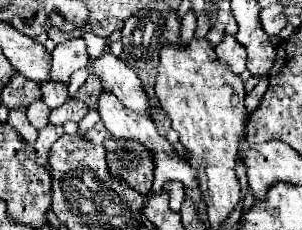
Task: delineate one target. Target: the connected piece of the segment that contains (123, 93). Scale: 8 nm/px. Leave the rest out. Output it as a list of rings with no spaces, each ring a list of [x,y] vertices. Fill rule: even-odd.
[[[105,51],[99,59],[91,61],[89,73],[95,73],[103,81],[103,91],[113,93],[131,111],[151,117],[153,107],[139,75],[135,73],[135,69],[127,67],[121,59]]]

